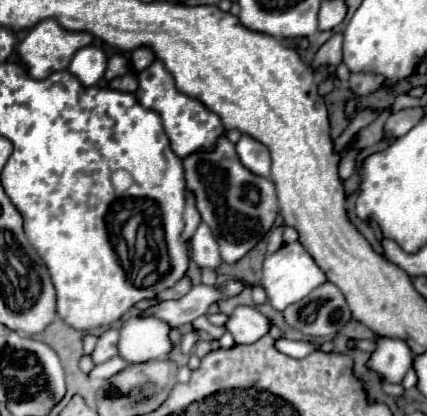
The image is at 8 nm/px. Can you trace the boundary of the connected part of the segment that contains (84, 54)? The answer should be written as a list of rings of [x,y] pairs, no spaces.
[[[85,46],[85,48],[77,50],[69,64],[69,72],[75,74],[75,78],[83,86],[97,84],[105,72],[105,68],[107,68],[107,56],[101,48],[95,48],[95,46]]]

